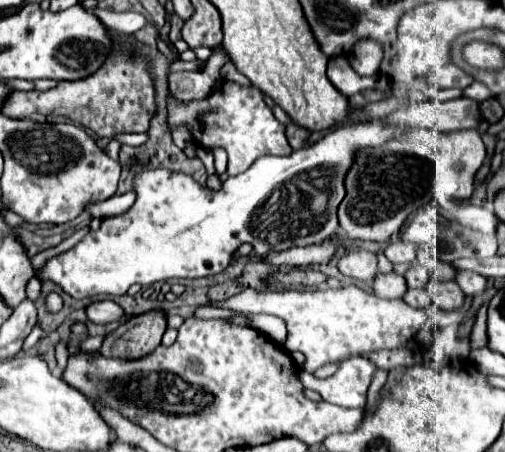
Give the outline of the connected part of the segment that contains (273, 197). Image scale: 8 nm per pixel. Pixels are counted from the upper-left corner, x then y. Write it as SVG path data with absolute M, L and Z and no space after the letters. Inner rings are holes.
M467 97L443 103L409 103L385 119L341 127L287 157L265 155L247 171L228 177L219 191L199 185L185 173L141 169L133 179L135 203L129 211L103 217L97 231L87 233L73 249L49 259L39 275L55 281L73 299L125 295L133 283L153 285L171 277L201 279L217 275L225 271L231 255L243 243L249 243L257 257L321 243L339 225L337 207L345 195L343 179L359 147L379 147L379 143L393 139L403 125L459 131L477 129L481 119L481 103Z

